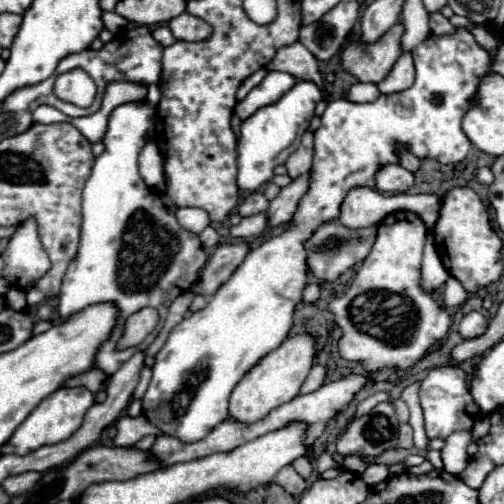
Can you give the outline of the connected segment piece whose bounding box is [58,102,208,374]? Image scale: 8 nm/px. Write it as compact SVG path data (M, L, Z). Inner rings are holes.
M148 102L122 104L112 112L104 136L106 150L96 158L92 176L82 192L80 248L64 274L58 296L62 320L96 302L114 302L120 308L118 326L110 342L106 342L96 356L96 368L102 368L106 374L114 374L134 352L150 346L158 330L162 330L162 322L174 298L198 280L208 260L198 236L178 224L174 202L170 202L164 192L150 190L138 172L138 154L146 144L146 134L152 134L154 114L156 110ZM142 308L156 308L160 324L136 348L118 350L116 344L124 334L126 318Z

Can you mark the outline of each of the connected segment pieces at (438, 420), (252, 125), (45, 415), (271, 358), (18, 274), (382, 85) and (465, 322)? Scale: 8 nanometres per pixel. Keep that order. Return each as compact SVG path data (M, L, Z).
M438 366L428 372L420 384L420 404L424 410L424 424L428 438L448 438L452 432L472 428L478 410L468 390L468 376L458 366Z
M298 80L278 102L256 110L240 126L238 140L238 188L244 192L260 190L272 180L274 168L284 164L286 158L301 144L302 135L307 131L316 104L322 100L320 88L314 82Z
M82 386L60 388L60 390L52 392L18 426L18 430L12 434L12 438L2 446L2 454L14 454L16 452L16 454L24 456L24 454L30 454L30 452L38 450L40 446L62 442L62 440L70 438L70 434L74 434L74 430L78 430L78 426L82 426L82 418L92 404L94 404L94 394L88 388L82 388Z
M296 334L284 340L274 352L260 358L248 374L236 384L232 396L230 396L230 416L240 422L258 422L262 420L270 410L290 402L298 396L302 382L306 380L314 358L316 358L316 342L318 338L312 334Z
M26 220L16 228L10 246L2 252L2 258L4 278L20 290L40 280L50 270L50 258L42 248L34 220Z
M406 52L396 60L388 76L382 82L378 82L378 88L382 94L392 94L410 88L412 84L414 84L414 64L412 64L412 56Z
M470 312L462 318L458 332L462 334L462 338L476 338L486 330L486 326L488 326L488 320L480 312Z

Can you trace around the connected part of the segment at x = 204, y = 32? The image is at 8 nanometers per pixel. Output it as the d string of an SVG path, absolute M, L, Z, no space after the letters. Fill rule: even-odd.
M188 12L180 14L178 18L172 18L168 22L168 28L172 30L172 34L178 40L184 40L184 42L202 42L202 40L210 38L210 34L212 34L212 26L208 22L204 22L202 18L196 18Z

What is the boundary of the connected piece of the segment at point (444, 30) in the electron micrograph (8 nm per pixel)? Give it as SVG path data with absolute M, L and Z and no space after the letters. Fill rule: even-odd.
M440 12L430 14L430 28L432 28L434 34L450 34L450 32L454 32L454 26Z

